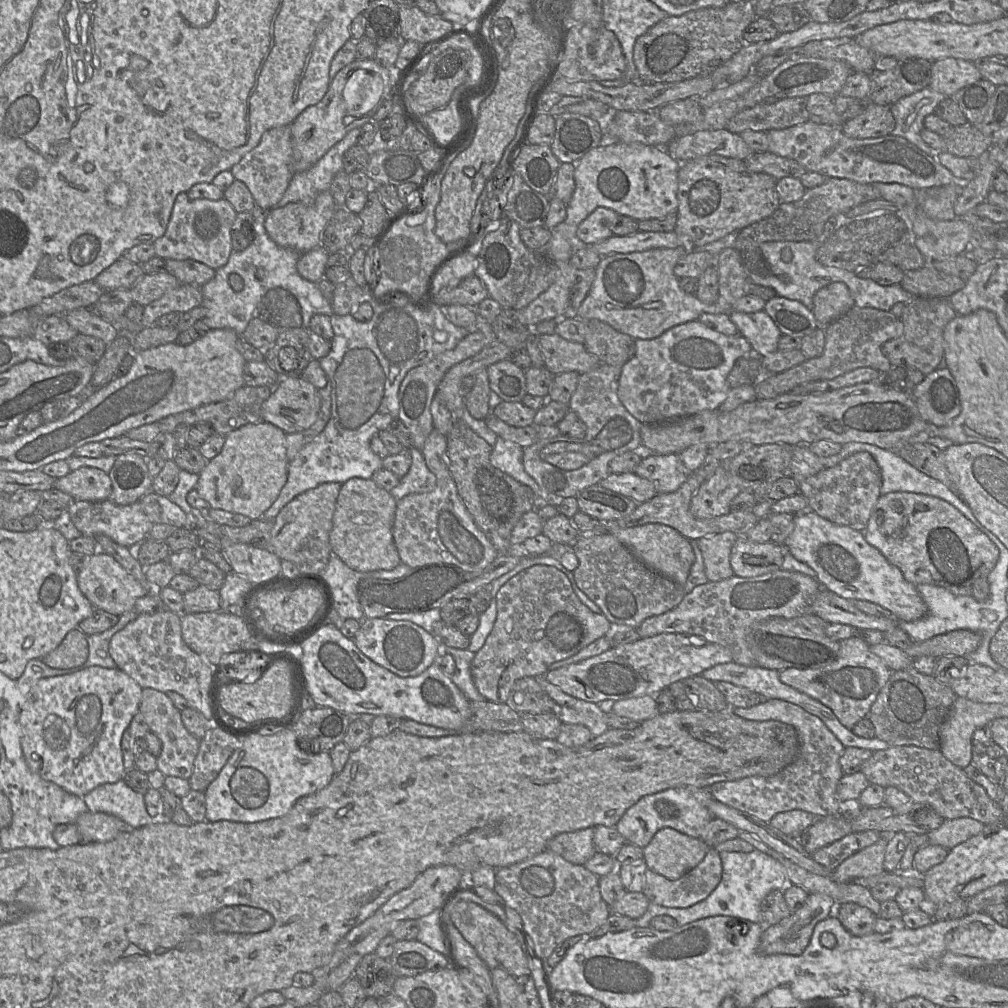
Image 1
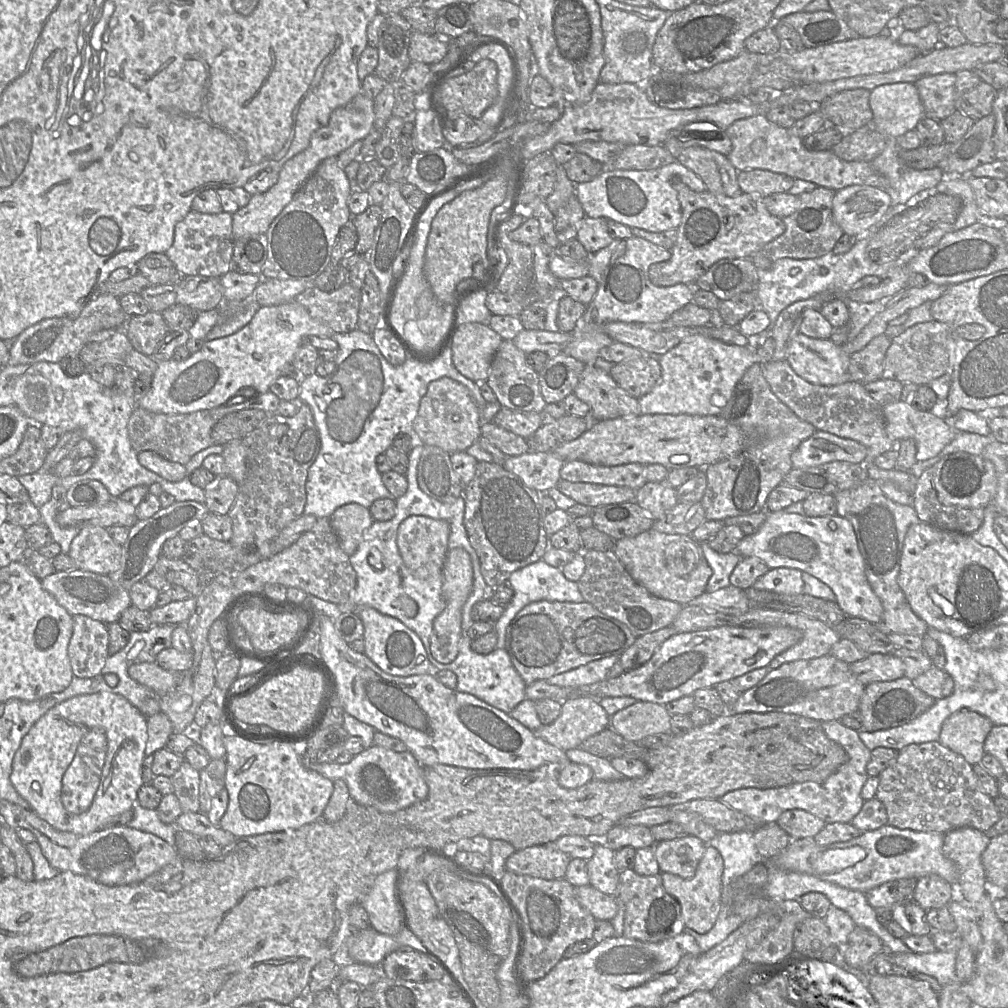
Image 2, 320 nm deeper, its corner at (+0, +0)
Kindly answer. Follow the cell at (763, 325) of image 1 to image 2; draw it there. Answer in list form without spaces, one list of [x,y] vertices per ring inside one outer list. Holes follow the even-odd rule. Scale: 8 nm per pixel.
[[[799,333],[792,339],[786,359],[798,376],[812,384],[834,386],[852,381],[849,374],[850,355],[830,339],[814,339]]]

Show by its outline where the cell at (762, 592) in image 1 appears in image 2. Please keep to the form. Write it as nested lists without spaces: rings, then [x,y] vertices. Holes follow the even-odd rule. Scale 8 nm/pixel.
[[[672,626],[636,637],[635,642],[619,656],[624,672],[631,671],[645,664],[656,649],[676,631]]]

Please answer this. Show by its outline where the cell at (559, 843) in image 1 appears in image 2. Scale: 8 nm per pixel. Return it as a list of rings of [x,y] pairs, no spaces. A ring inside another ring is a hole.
[[[544,844],[517,850],[506,860],[506,870],[545,880],[564,878],[571,857],[555,848],[553,844]]]

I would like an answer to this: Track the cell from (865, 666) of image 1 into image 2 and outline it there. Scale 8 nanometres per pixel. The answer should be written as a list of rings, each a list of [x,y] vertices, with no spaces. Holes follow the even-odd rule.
[[[828,654],[819,658],[784,663],[769,671],[755,686],[740,694],[728,713],[783,712],[825,722],[858,711],[865,685],[850,670],[850,664]]]

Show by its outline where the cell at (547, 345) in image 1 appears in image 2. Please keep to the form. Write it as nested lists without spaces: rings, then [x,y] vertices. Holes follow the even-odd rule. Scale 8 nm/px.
[[[586,364],[573,393],[590,407],[590,422],[641,415],[638,399],[593,364]]]

